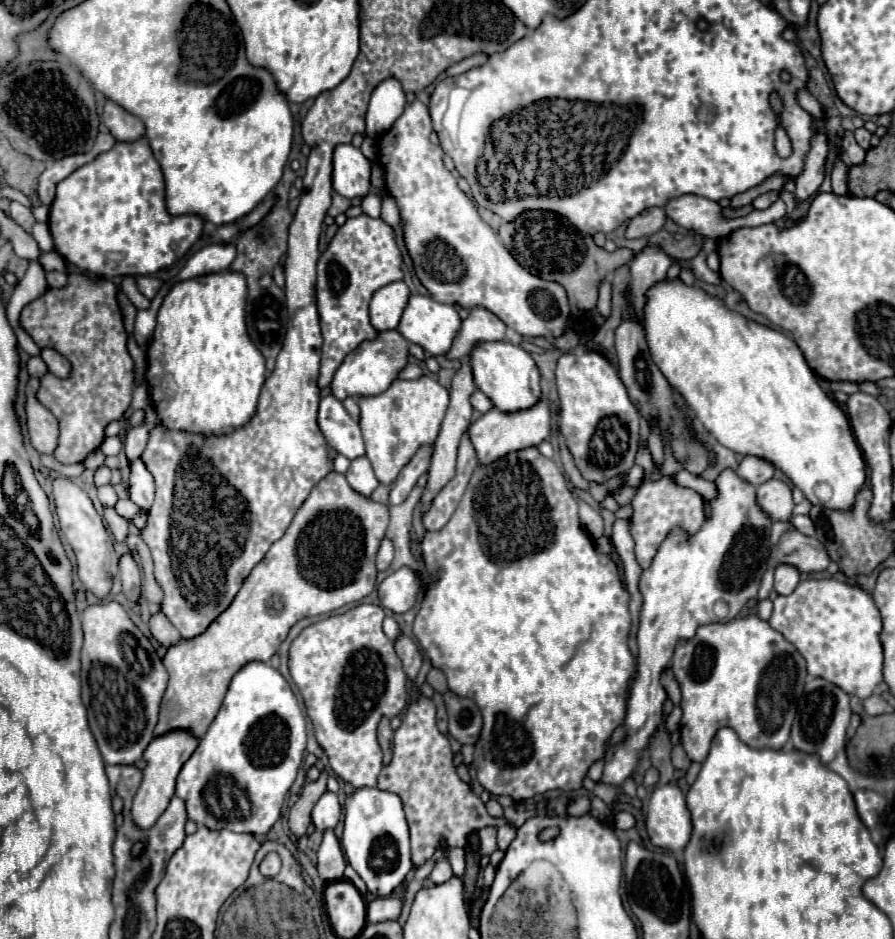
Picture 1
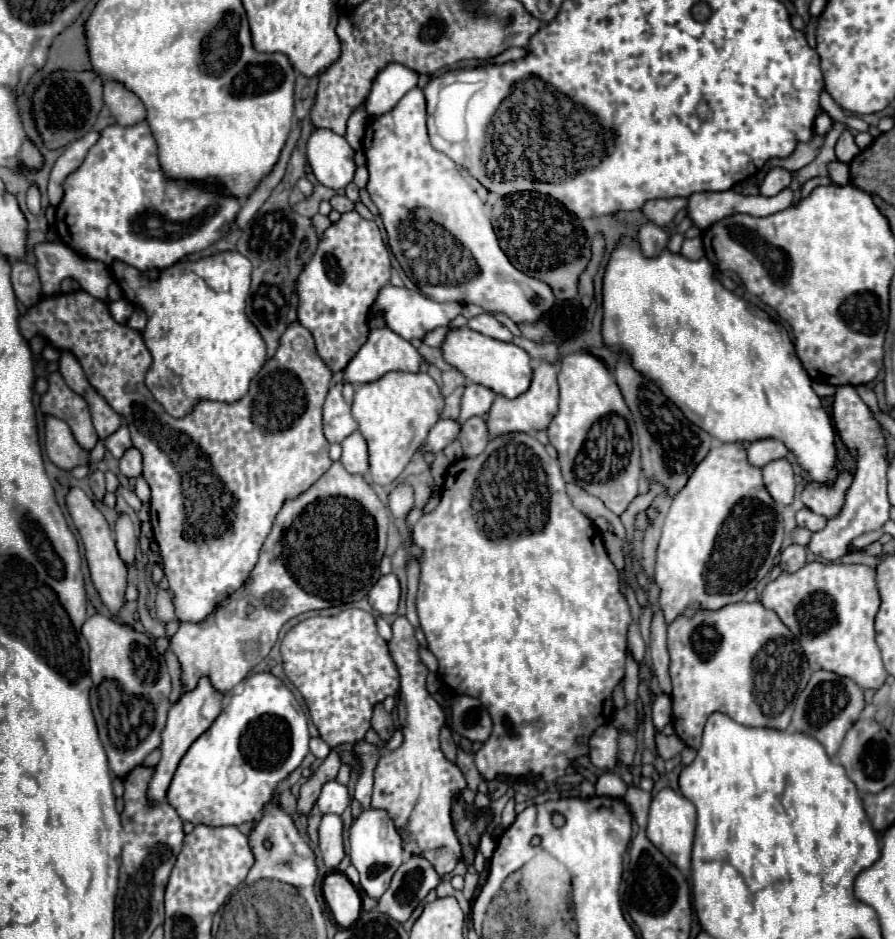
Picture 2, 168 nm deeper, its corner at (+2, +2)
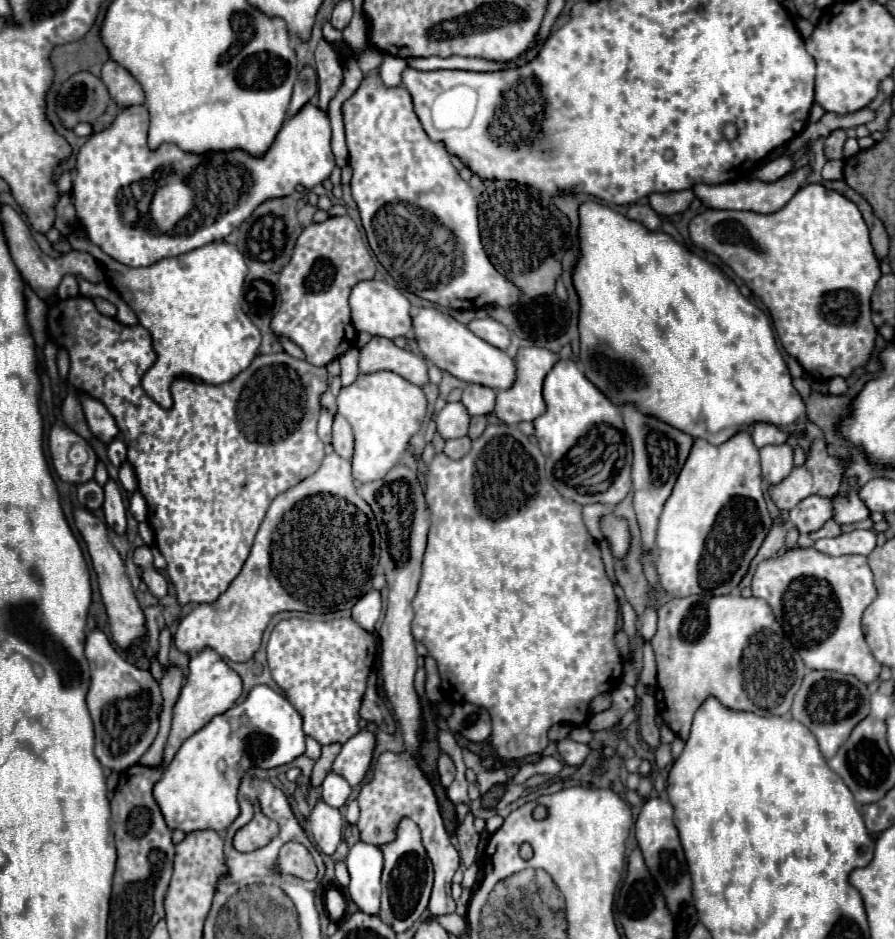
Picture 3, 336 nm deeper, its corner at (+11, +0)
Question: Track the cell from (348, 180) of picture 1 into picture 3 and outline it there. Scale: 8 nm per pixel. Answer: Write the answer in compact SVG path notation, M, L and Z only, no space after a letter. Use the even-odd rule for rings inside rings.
M310 101L296 115L286 117L272 147L262 157L252 157L242 149L206 151L196 155L182 151L174 143L164 143L152 151L146 143L148 125L150 115L146 105L126 107L108 129L94 133L76 153L72 191L76 195L78 221L92 243L128 267L146 267L160 257L176 257L206 243L222 241L252 215L256 205L268 201L268 197L288 197L298 185L312 189L328 179L334 169L328 113Z

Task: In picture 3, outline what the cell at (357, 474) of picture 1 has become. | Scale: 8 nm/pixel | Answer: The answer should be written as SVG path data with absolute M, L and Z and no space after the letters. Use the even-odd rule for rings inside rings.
M334 415L334 425L332 425L332 431L334 431L334 441L332 441L332 447L334 451L344 457L344 459L350 459L352 457L352 451L354 451L354 437L352 437L352 429L348 425L348 421L342 417L342 415Z

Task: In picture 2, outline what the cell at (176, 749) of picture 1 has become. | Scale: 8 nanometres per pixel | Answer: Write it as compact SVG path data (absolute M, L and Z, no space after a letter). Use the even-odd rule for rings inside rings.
M201 679L199 685L193 691L185 693L177 703L171 705L169 717L167 717L167 723L165 723L165 731L161 731L161 747L159 747L161 749L161 761L155 765L155 773L153 773L153 777L149 781L149 787L147 787L149 805L165 801L169 783L175 775L175 769L177 769L181 757L187 753L191 743L211 727L211 723L215 721L215 717L221 711L221 701L223 701L223 695L217 693L211 687L209 679Z

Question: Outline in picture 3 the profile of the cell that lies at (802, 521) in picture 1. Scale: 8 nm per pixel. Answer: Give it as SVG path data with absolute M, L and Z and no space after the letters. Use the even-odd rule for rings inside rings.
M812 495L800 501L794 509L788 513L790 523L800 531L800 533L812 533L824 527L828 519L834 517L832 509L832 497L820 497Z

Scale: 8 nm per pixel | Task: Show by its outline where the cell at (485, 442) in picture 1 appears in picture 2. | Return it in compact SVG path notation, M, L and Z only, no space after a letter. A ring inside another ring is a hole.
M541 361L535 365L533 369L533 381L531 387L515 397L515 399L505 399L501 395L495 397L489 413L487 413L487 431L489 437L497 437L497 435L507 435L507 433L537 433L537 431L545 431L551 423L551 419L557 413L557 399L559 399L559 389L557 389L557 369L547 363Z

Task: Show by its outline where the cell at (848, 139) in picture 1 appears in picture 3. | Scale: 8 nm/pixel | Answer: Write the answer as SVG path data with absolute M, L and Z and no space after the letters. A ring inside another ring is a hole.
M844 129L832 131L826 137L826 143L824 143L824 155L826 155L826 159L842 159L842 147L844 147L846 139L848 137L846 137Z

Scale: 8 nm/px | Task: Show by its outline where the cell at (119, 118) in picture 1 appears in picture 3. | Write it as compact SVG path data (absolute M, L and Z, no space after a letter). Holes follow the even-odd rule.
M108 59L102 67L102 81L110 91L110 97L122 105L122 107L130 107L130 105L142 105L144 103L144 91L140 87L140 83L116 61Z

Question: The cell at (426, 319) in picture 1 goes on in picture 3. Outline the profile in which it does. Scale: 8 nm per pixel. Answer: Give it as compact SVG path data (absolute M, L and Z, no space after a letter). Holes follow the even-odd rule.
M360 281L352 287L350 293L350 311L352 311L352 325L356 331L366 331L370 335L380 335L386 339L402 337L412 329L412 317L410 317L410 301L392 285L386 281Z

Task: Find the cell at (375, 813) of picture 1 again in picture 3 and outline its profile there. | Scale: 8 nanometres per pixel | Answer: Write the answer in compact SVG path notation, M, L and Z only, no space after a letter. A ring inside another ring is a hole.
M358 841L346 857L350 871L348 893L362 913L378 915L380 911L380 873L382 873L382 851L376 845Z

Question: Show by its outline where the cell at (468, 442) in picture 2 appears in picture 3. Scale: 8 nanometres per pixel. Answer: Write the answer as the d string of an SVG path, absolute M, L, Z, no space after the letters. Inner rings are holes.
M472 417L472 421L470 421L470 433L468 433L468 437L470 437L470 439L476 439L476 437L480 437L480 435L482 435L482 431L486 429L486 425L488 425L488 419L486 419L486 417Z

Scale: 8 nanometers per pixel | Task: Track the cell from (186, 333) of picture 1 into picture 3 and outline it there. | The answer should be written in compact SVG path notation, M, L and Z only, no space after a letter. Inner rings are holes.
M76 229L70 235L70 243L76 251L90 253L104 265L110 285L120 293L124 303L134 309L140 325L150 331L158 361L144 375L142 387L160 407L172 407L170 383L176 377L192 375L188 379L220 385L246 369L258 353L260 331L241 307L248 267L234 243L208 243L180 257L164 257L148 267L118 263L94 245L84 229Z

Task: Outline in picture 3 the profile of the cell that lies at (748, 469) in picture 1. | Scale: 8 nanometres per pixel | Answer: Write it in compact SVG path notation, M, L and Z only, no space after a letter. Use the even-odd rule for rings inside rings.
M756 423L752 427L752 439L756 443L756 447L764 447L764 445L780 445L784 441L788 441L790 433L784 433L782 429L778 429L772 423Z

